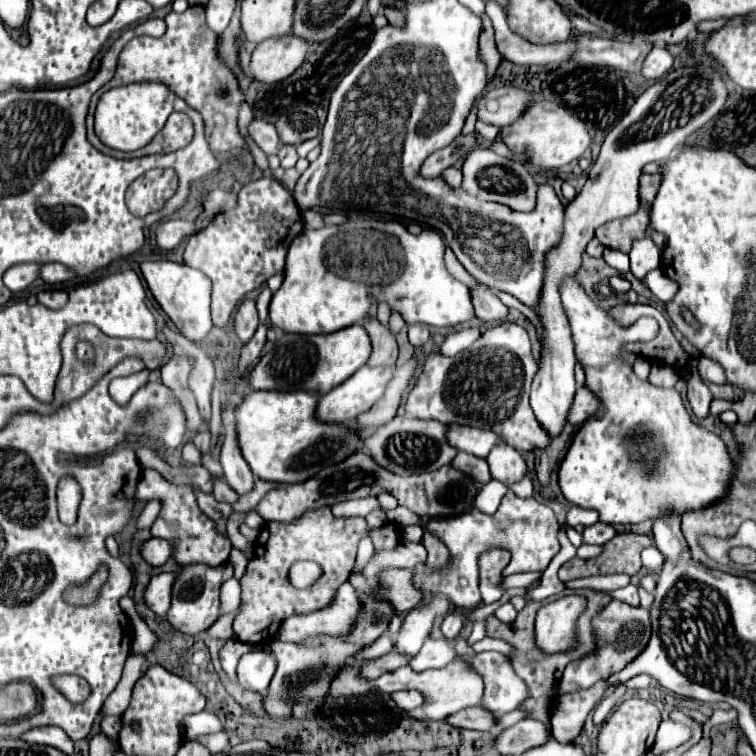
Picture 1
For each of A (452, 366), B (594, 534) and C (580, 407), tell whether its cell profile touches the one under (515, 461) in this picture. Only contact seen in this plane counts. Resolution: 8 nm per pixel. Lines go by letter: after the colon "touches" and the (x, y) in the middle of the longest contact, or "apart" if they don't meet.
A: touches (512, 447)
B: apart
C: apart

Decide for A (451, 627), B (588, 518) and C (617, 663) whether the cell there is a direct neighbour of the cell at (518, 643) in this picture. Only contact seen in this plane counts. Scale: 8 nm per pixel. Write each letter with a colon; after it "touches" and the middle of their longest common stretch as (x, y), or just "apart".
A: apart
B: apart
C: touches (595, 641)

